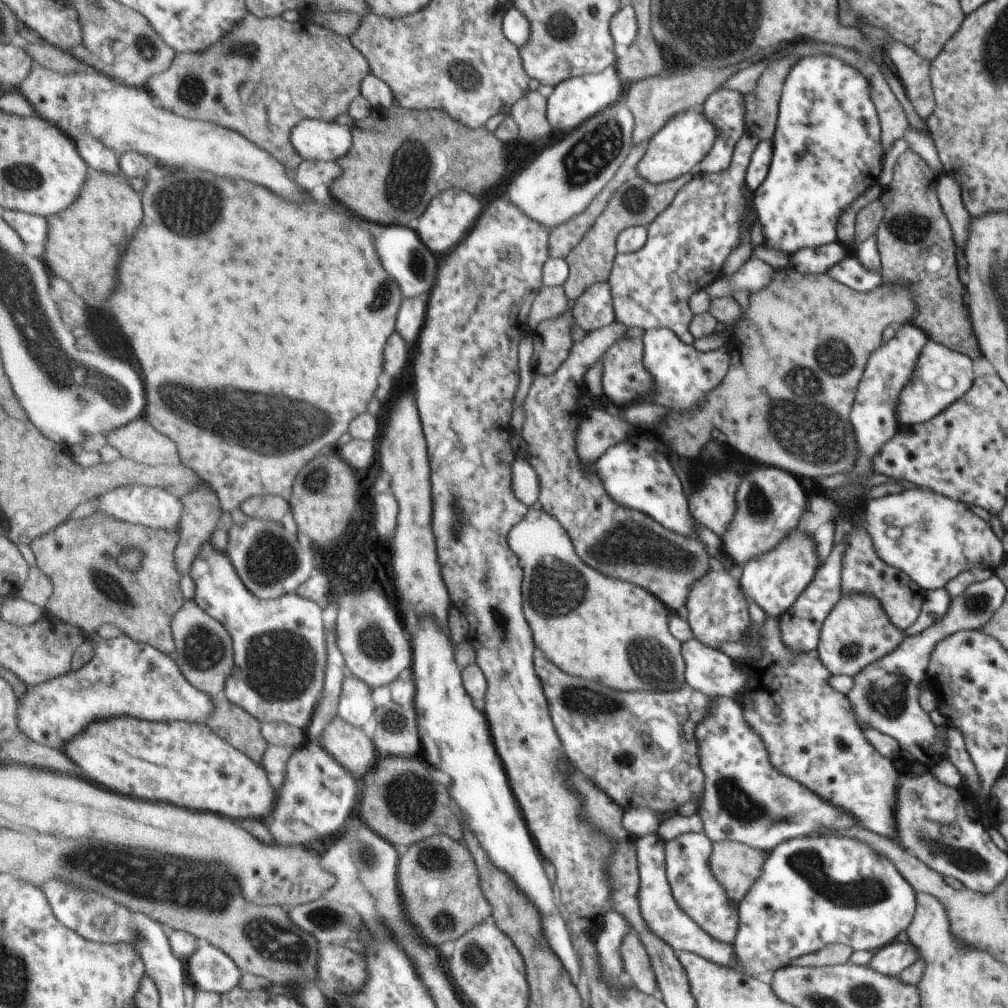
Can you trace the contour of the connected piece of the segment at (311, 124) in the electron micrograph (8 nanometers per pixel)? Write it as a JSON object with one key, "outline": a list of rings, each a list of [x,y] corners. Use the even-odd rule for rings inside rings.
{"outline":[[[303,119],[292,130],[292,143],[305,161],[338,161],[351,150],[353,136],[348,125]]]}

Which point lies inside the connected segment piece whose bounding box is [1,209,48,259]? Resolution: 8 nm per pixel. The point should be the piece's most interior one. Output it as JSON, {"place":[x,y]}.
{"place":[33,228]}

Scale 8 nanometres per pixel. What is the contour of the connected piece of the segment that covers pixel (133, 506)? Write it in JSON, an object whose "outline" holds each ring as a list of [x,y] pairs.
{"outline":[[[133,485],[116,488],[100,495],[98,498],[99,506],[94,514],[107,514],[130,523],[141,523],[145,526],[167,529],[172,533],[182,535],[180,522],[184,515],[184,504],[183,497],[178,494],[173,494],[173,492],[166,491],[161,487]]]}

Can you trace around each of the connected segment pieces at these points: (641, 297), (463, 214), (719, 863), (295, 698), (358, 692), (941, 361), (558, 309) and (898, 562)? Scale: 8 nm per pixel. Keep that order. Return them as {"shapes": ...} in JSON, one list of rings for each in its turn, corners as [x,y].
{"shapes":[[[[744,132],[741,140],[734,146],[733,160],[729,168],[720,173],[701,173],[695,170],[693,177],[678,190],[666,209],[646,226],[646,242],[642,248],[630,253],[618,254],[608,278],[610,286],[613,287],[617,321],[631,328],[639,327],[644,331],[657,327],[669,328],[684,343],[692,344],[691,333],[685,332],[685,326],[691,314],[687,308],[687,298],[691,292],[703,288],[707,280],[717,279],[725,256],[737,246],[739,226],[743,224],[741,216],[745,210],[741,186],[743,186],[743,176],[746,176],[746,170],[750,164],[749,156],[754,152],[757,143],[756,136]]],[[[448,187],[433,197],[433,202],[430,202],[427,210],[418,218],[416,231],[435,254],[445,254],[453,250],[471,232],[481,212],[483,212],[483,204],[473,196],[473,193],[459,190],[459,187]]],[[[714,841],[709,868],[726,890],[731,907],[737,910],[742,898],[758,880],[768,854],[735,841]]],[[[212,538],[204,542],[189,575],[196,585],[194,599],[207,614],[221,621],[234,639],[234,672],[226,682],[224,696],[263,724],[287,723],[306,730],[326,685],[328,633],[323,622],[323,606],[297,592],[269,601],[260,599],[245,586],[228,553],[218,549]]],[[[345,677],[338,714],[348,723],[369,729],[373,720],[373,712],[377,708],[373,691],[368,682],[359,677]]],[[[928,338],[919,361],[915,364],[913,381],[901,392],[901,400],[897,406],[899,429],[933,418],[940,410],[957,400],[974,379],[971,359],[966,353],[951,350]]],[[[544,285],[534,300],[528,316],[530,328],[534,331],[543,321],[555,317],[562,317],[573,305],[566,295],[563,287],[552,287]]],[[[929,489],[903,490],[876,499],[868,499],[864,504],[865,530],[872,540],[877,555],[887,566],[903,571],[921,590],[932,591],[943,587],[947,581],[957,577],[962,571],[980,568],[995,570],[1003,556],[1001,542],[989,528],[989,524],[971,514],[963,504]]]]}

